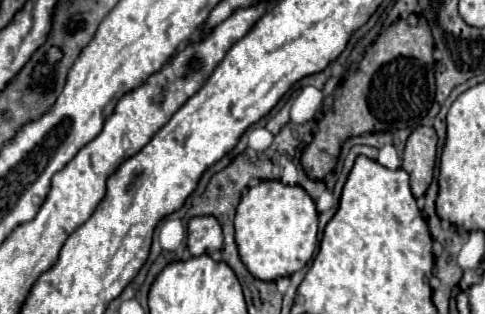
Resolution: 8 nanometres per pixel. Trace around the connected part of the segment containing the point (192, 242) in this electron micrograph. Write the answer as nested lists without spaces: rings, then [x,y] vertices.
[[[212,215],[192,217],[188,223],[188,249],[192,255],[212,255],[222,247],[222,227]]]

